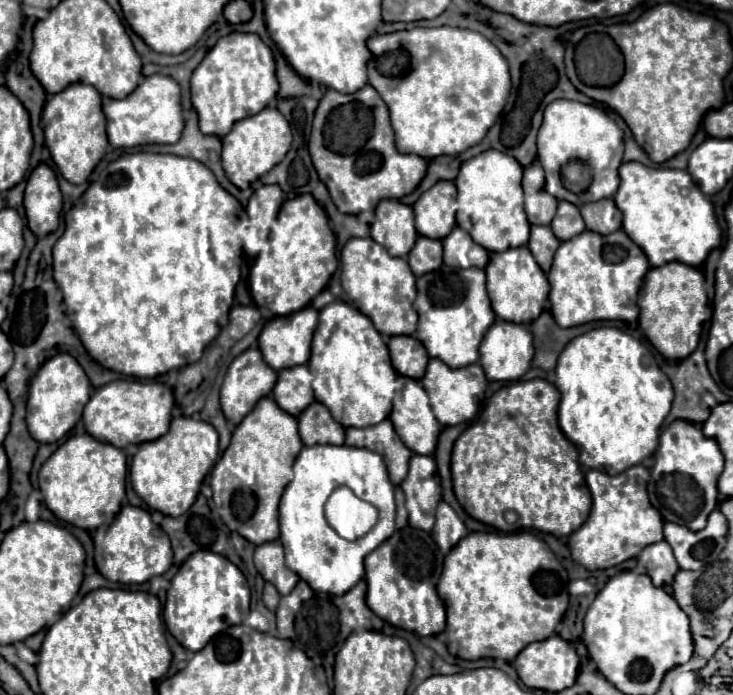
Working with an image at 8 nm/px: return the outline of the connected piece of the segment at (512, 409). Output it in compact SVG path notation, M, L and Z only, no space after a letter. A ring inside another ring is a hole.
M545 379L517 381L501 387L485 409L479 413L477 421L465 429L453 446L451 473L453 473L453 490L461 507L477 521L487 523L498 532L511 533L519 529L534 530L537 535L551 533L555 537L569 535L583 525L591 509L591 493L585 485L577 461L575 445L561 433L557 425L557 407L561 395L557 387ZM507 511L515 513L515 521L503 523Z

